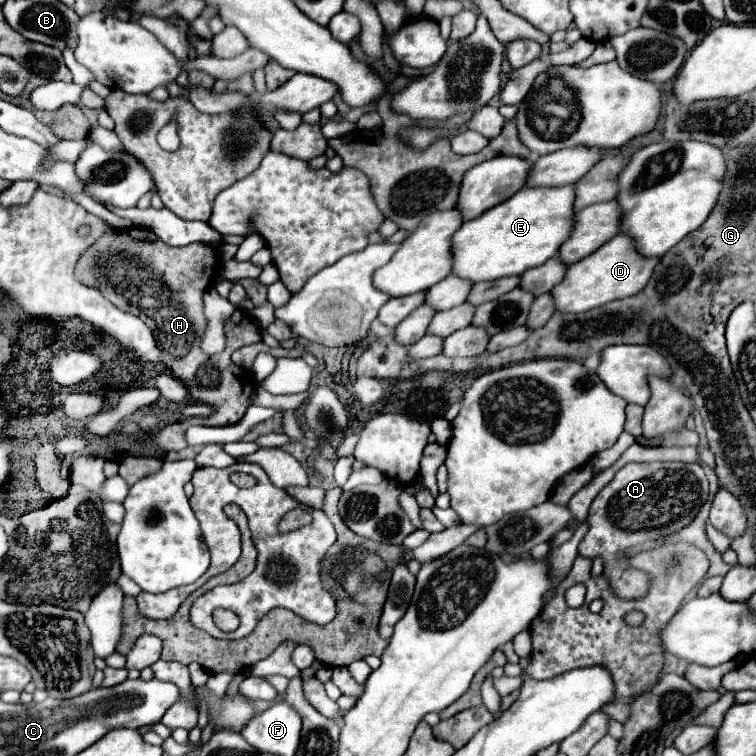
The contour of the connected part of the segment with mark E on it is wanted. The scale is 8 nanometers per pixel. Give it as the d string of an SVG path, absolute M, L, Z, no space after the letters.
M573 185L523 187L507 201L487 209L481 217L465 221L451 237L451 273L471 283L521 275L555 257L573 225Z

